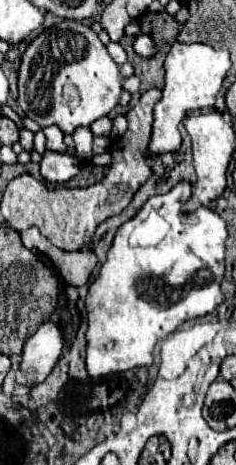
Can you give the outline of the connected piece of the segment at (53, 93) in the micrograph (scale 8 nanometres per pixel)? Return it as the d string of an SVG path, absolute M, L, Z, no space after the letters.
M63 20L57 26L47 28L41 32L25 50L19 68L19 106L23 108L25 116L35 120L39 126L59 126L65 134L73 134L79 126L91 126L97 118L107 116L121 98L121 74L119 66L109 56L105 44L99 36L79 20Z

